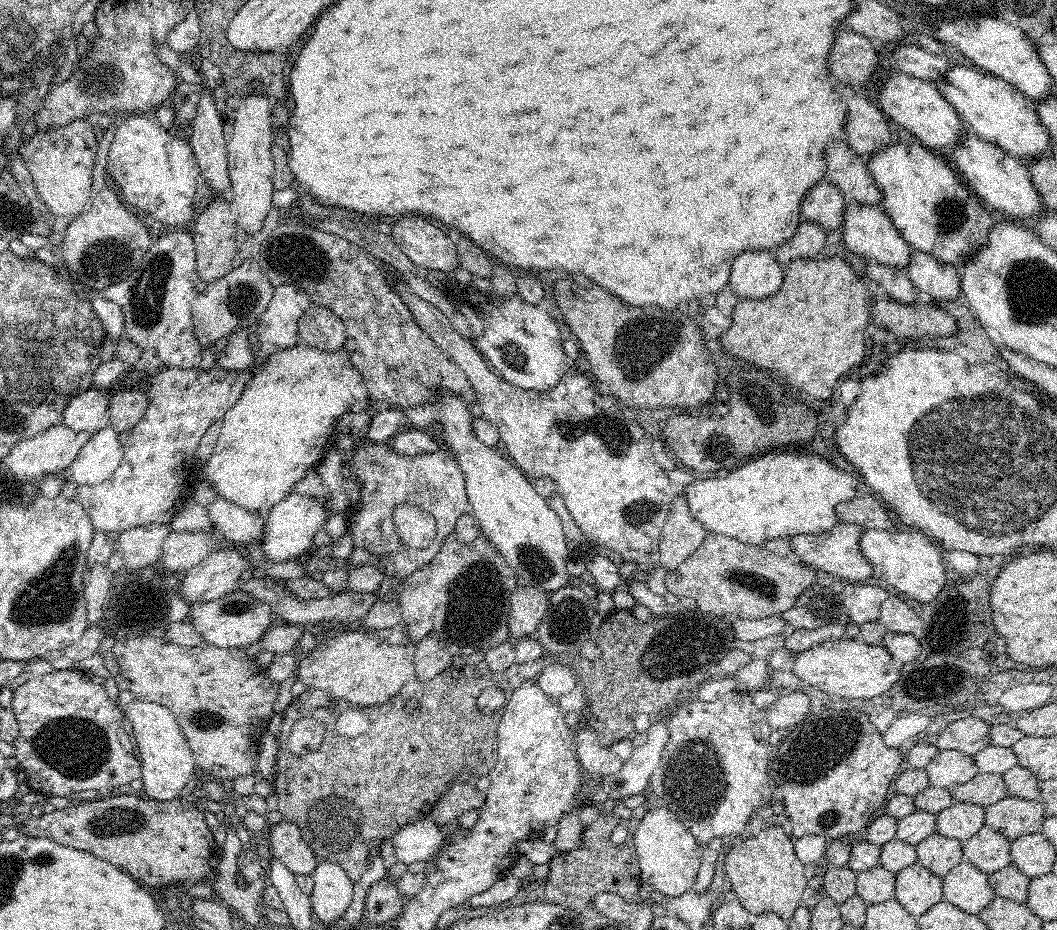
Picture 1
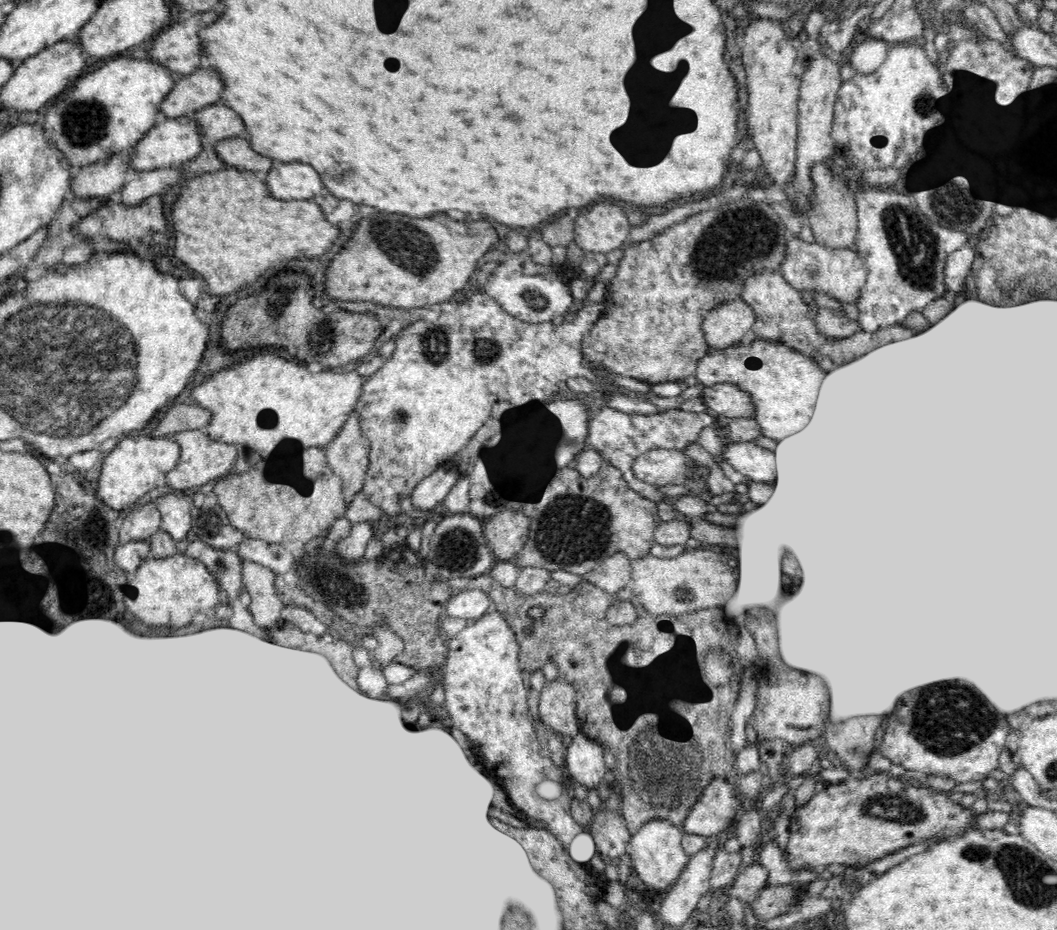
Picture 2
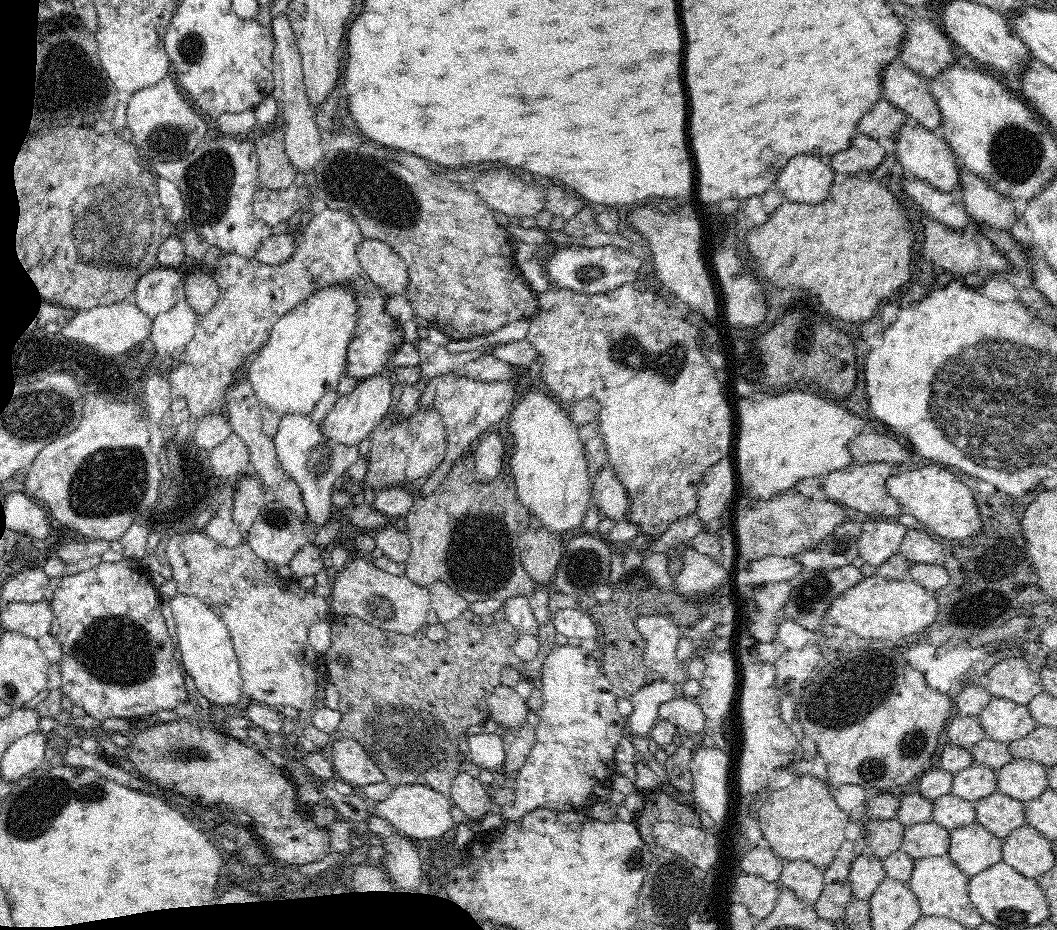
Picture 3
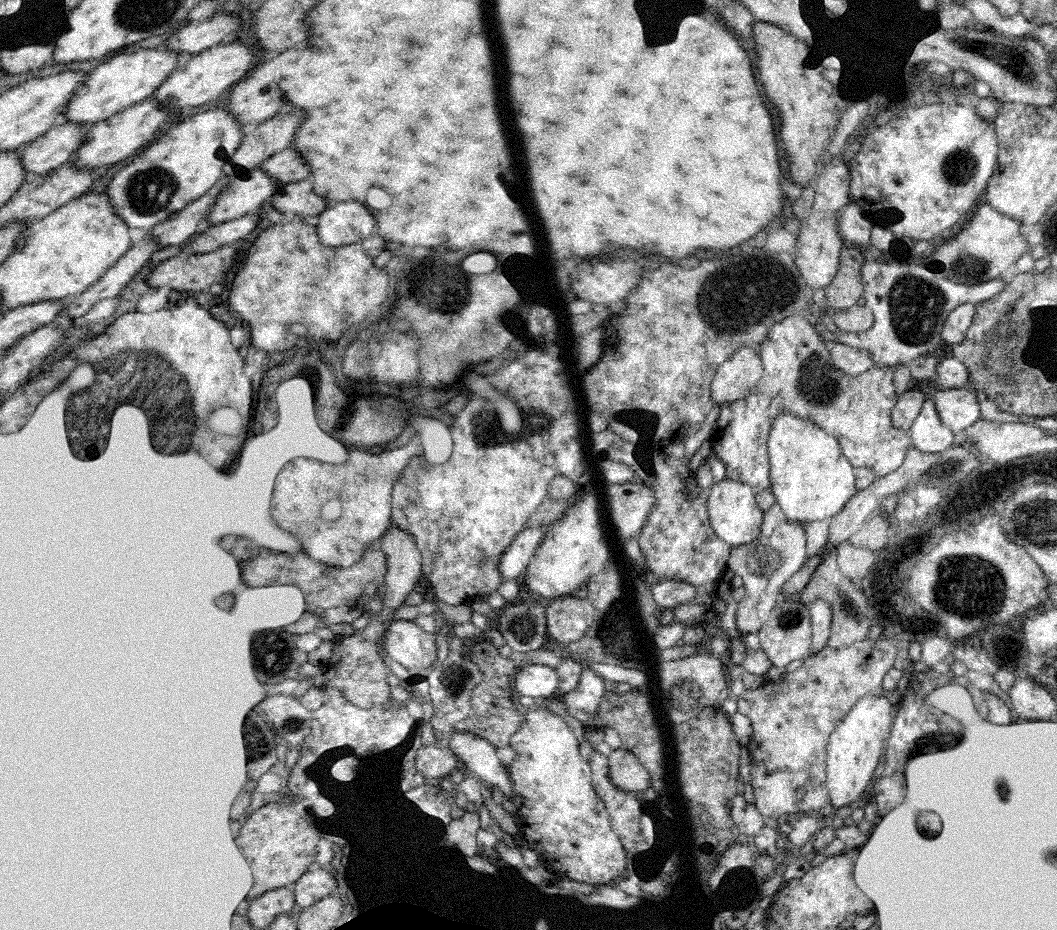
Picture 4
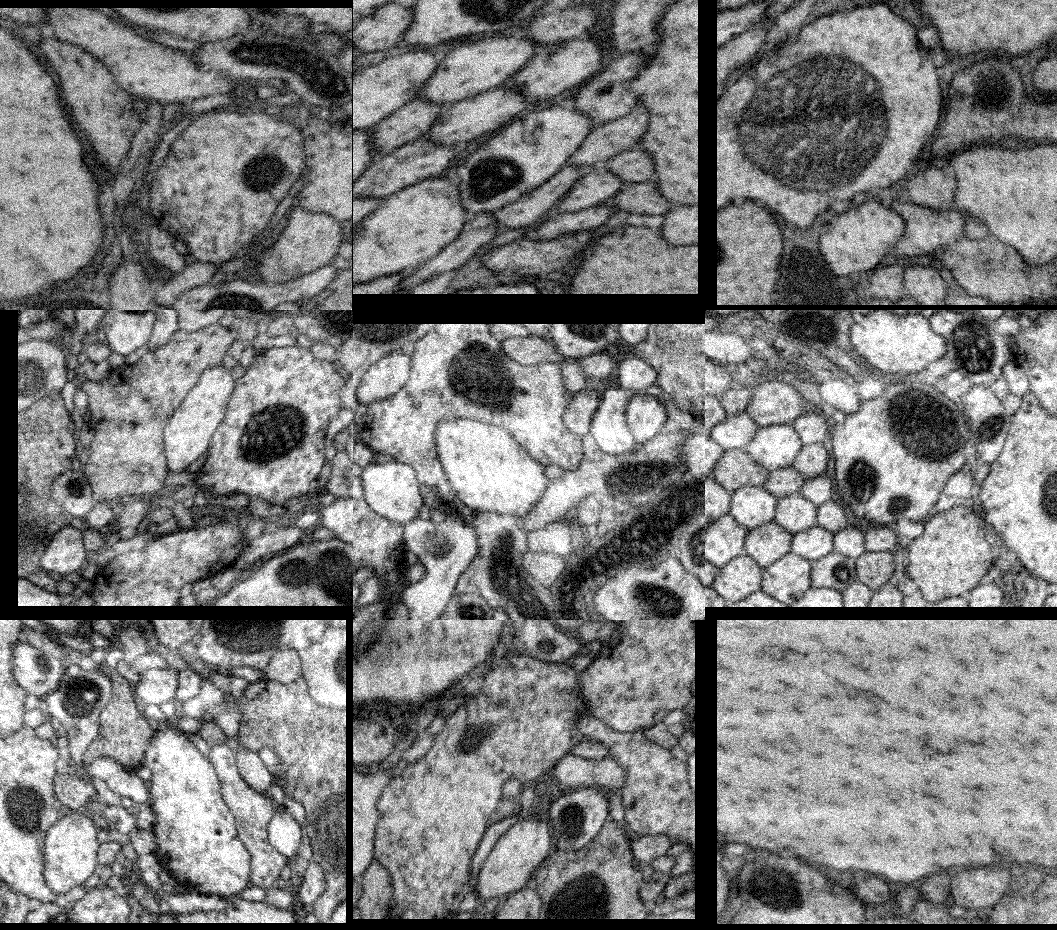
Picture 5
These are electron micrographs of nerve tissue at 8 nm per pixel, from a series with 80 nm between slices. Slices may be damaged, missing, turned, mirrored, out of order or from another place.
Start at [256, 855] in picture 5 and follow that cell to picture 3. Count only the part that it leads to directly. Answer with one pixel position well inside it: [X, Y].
[517, 741]

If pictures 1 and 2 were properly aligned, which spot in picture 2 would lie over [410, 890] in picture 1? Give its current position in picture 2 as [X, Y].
[586, 815]

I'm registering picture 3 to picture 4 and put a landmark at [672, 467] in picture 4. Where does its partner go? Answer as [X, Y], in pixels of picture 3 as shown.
[446, 363]

